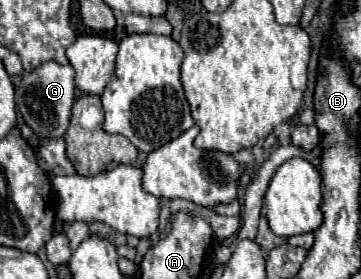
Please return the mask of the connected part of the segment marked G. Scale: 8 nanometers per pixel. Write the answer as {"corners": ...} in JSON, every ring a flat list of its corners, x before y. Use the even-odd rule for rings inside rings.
{"corners":[[49,61,31,73,23,75,17,89,17,107,25,123,41,139,59,139,69,129,71,107,75,103,75,69,71,65,59,65]]}

